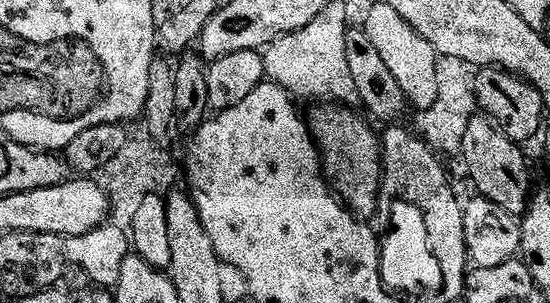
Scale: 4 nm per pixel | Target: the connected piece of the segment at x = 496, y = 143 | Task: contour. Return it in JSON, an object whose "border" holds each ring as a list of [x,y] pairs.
{"border":[[[475,116],[467,124],[467,132],[461,141],[460,157],[465,157],[465,166],[477,185],[476,193],[482,198],[499,204],[507,212],[524,215],[530,201],[529,162],[518,143],[507,137],[504,130],[488,116]]]}

